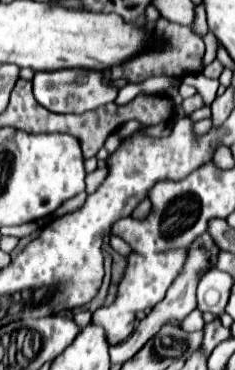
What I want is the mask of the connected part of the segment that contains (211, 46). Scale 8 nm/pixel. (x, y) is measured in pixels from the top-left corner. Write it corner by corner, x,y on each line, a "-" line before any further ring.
207,33
207,35
203,35
203,43
205,43
205,57
203,57
203,63
209,65
209,63
215,59
215,55
217,55
217,39
215,39
215,35

